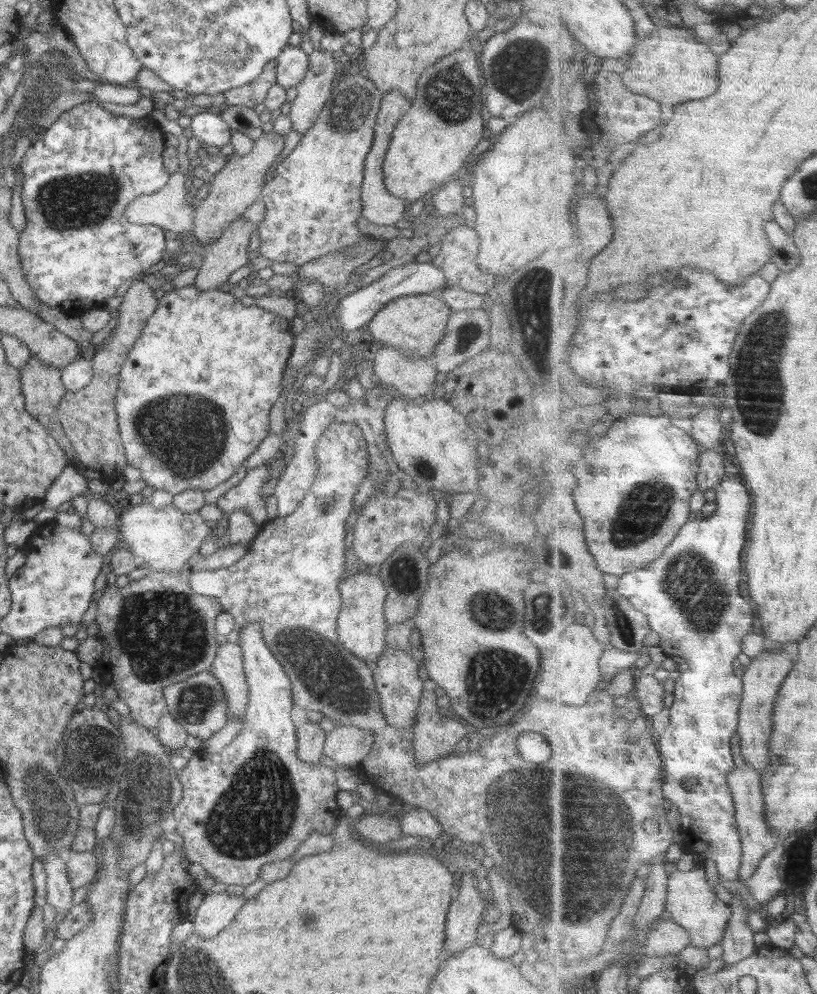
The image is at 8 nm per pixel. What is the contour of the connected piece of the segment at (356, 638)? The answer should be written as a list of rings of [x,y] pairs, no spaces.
[[[368,570],[344,578],[338,588],[341,594],[341,609],[337,618],[338,638],[346,650],[372,666],[387,649],[385,634],[389,624],[384,612],[387,590],[380,578]]]

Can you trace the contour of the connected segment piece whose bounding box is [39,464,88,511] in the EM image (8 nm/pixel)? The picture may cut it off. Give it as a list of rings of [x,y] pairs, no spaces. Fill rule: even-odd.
[[[68,464],[60,476],[48,487],[39,507],[56,511],[65,502],[73,501],[80,494],[87,494],[87,484],[88,480],[72,464]]]

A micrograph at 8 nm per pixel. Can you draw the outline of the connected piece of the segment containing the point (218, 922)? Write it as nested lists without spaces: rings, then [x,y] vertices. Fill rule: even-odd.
[[[228,892],[206,893],[200,906],[196,908],[194,930],[202,940],[212,940],[218,932],[222,932],[236,916],[236,912],[244,906],[244,897],[231,895]]]

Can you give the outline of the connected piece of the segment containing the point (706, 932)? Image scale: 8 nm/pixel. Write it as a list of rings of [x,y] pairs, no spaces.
[[[673,865],[670,866],[670,869],[667,916],[690,931],[690,938],[692,938],[694,946],[710,950],[714,946],[722,944],[726,938],[728,926],[733,921],[734,910],[716,895],[716,891],[709,881],[707,869],[696,867],[691,871],[682,871]]]

